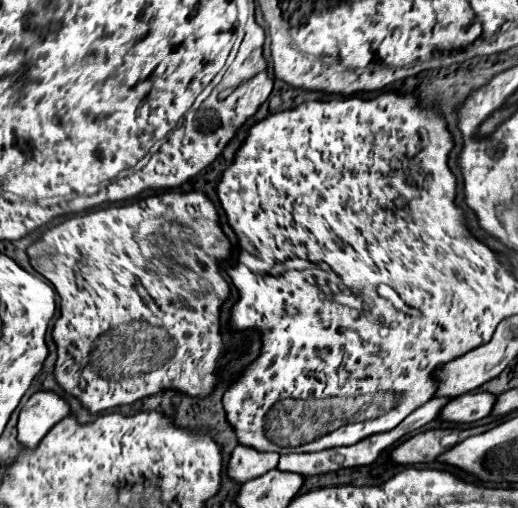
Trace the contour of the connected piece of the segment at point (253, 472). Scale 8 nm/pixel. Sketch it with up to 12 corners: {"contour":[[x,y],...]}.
{"contour":[[236,445],[228,475],[246,483],[274,469],[278,453]]}

